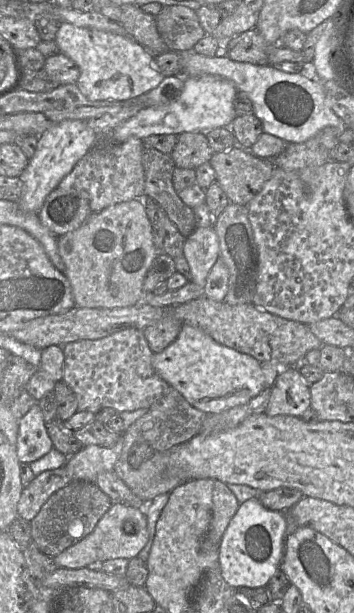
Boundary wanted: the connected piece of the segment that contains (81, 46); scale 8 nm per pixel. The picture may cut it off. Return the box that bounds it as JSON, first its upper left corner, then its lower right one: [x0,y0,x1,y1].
[55,22,164,101]

